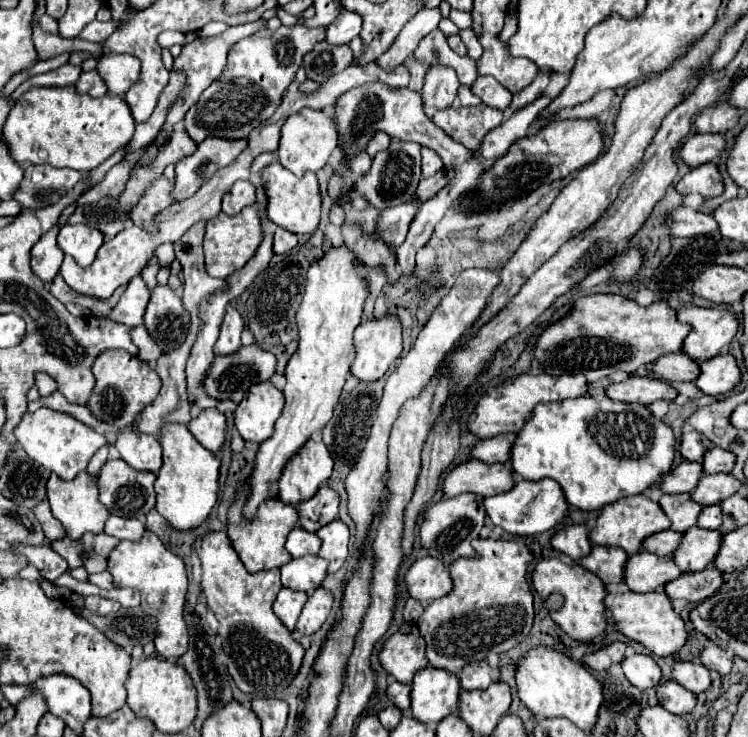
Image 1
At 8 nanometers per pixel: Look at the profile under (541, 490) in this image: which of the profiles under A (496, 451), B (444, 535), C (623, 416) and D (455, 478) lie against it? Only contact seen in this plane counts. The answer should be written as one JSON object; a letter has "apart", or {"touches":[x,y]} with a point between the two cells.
{"A":"apart","B":{"touches":[483,507]},"C":{"touches":[551,479]},"D":{"touches":[501,491]}}

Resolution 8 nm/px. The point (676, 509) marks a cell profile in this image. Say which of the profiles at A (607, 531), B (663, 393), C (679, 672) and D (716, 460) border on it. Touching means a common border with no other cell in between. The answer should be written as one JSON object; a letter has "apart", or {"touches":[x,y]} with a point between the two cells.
{"A":{"touches":[665,514]},"B":"apart","C":"apart","D":"apart"}

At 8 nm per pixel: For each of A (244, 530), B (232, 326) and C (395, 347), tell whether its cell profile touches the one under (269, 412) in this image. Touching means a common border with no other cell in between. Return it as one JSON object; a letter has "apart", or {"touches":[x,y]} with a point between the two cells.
{"A":"apart","B":"apart","C":"apart"}

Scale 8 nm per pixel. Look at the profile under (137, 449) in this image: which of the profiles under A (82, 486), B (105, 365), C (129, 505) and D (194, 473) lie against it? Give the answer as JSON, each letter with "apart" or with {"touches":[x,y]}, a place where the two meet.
{"A":"apart","B":{"touches":[125,428]},"C":{"touches":[136,469]},"D":{"touches":[161,453]}}

